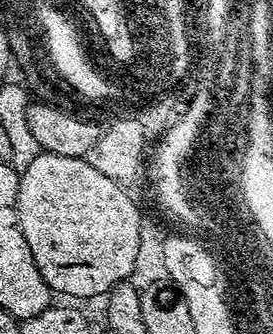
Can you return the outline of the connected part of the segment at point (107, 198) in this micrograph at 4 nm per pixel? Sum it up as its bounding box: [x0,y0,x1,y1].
[18,153,142,299]

